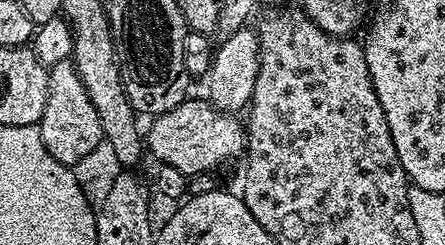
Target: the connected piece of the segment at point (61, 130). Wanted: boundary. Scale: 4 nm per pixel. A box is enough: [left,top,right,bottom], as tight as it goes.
[39,59,105,166]

